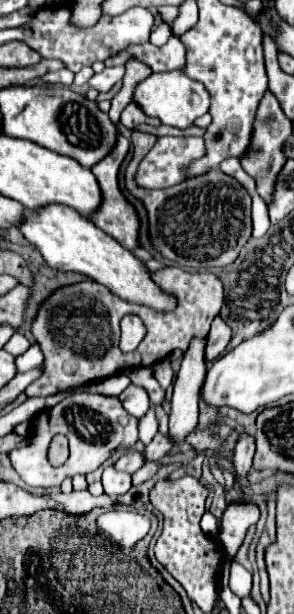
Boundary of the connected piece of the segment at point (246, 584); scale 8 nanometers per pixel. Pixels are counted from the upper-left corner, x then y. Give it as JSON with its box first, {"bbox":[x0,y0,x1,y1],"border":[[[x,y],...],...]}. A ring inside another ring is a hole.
{"bbox":[230,563,252,597],"border":[[[232,563],[230,567],[230,587],[238,597],[248,597],[252,587],[252,575],[242,565]]]}

